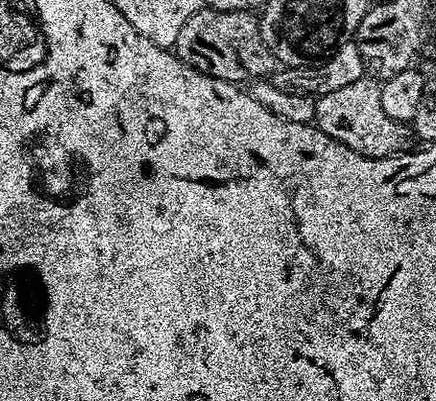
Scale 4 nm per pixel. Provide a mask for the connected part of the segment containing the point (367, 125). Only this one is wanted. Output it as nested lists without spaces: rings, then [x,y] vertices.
[[[365,77],[353,81],[334,93],[326,93],[316,99],[315,126],[326,137],[354,149],[354,153],[371,159],[385,159],[391,155],[405,154],[413,146],[412,128],[407,123],[396,123],[382,110],[380,83],[375,78]]]

